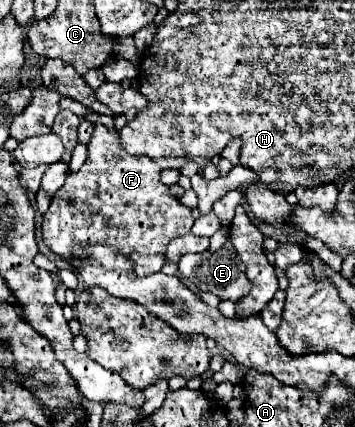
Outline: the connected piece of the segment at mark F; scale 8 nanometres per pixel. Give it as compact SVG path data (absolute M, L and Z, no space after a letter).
M97 122L97 130L93 132L87 148L89 148L89 154L85 164L81 166L79 172L71 172L67 176L63 188L57 190L57 194L49 204L49 210L43 214L41 230L43 230L45 246L57 256L61 256L63 260L71 260L75 246L105 244L121 252L129 262L133 262L133 274L137 278L159 272L165 260L165 246L173 238L183 236L191 230L193 226L191 210L183 206L179 198L175 198L169 192L169 186L165 186L159 180L161 166L157 166L157 162L153 162L149 156L127 154L115 130L107 130L103 128L103 124Z

